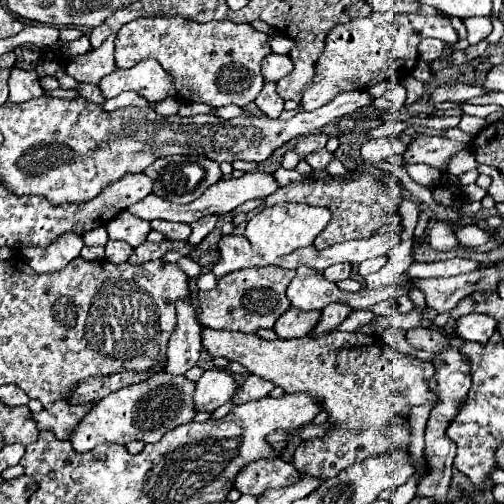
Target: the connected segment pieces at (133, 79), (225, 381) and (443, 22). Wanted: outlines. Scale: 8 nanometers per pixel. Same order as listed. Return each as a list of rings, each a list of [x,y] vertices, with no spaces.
[[[156,60],[138,62],[134,68],[116,70],[108,78],[102,78],[100,90],[106,98],[114,98],[126,90],[134,90],[150,104],[174,98],[178,94],[174,76],[168,74]]]
[[[206,370],[204,376],[196,382],[196,410],[214,412],[224,402],[232,400],[238,384],[228,370]]]
[[[372,12],[366,18],[356,18],[348,24],[340,24],[336,26],[328,38],[326,38],[326,48],[324,54],[320,56],[320,62],[316,64],[316,78],[314,78],[314,86],[310,86],[304,96],[300,106],[304,110],[316,110],[324,104],[328,104],[330,100],[336,98],[336,94],[340,92],[352,92],[352,90],[368,90],[370,86],[382,82],[382,80],[390,80],[390,78],[398,78],[402,76],[402,80],[406,76],[412,74],[416,62],[418,62],[418,44],[424,38],[440,38],[444,42],[458,42],[458,32],[452,28],[450,18],[448,16],[424,16],[424,14],[392,14],[392,12]]]

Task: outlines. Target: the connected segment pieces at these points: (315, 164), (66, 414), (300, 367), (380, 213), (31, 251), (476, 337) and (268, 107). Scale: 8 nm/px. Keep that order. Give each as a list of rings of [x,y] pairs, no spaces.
[[[326,148],[324,150],[320,150],[320,152],[316,152],[316,154],[310,154],[310,156],[306,156],[306,162],[314,168],[314,170],[324,170],[328,164],[330,164],[330,160],[334,158],[334,154],[332,152],[328,152]]]
[[[60,400],[60,402],[52,402],[52,404],[44,406],[44,410],[40,414],[34,414],[34,418],[36,418],[40,430],[50,430],[50,432],[54,432],[56,438],[70,440],[74,430],[82,422],[82,418],[94,406],[96,406],[96,402],[92,402],[92,404],[70,404],[66,400]]]
[[[206,328],[202,330],[202,344],[210,352],[210,356],[224,356],[228,360],[240,362],[250,374],[256,374],[264,380],[274,382],[280,386],[286,394],[296,394],[296,392],[306,392],[310,394],[316,402],[320,402],[322,410],[328,412],[328,424],[330,430],[320,436],[320,438],[310,438],[304,440],[292,458],[292,464],[298,472],[308,474],[318,480],[328,480],[336,476],[340,470],[362,462],[364,458],[370,456],[380,456],[380,454],[390,454],[396,450],[396,444],[400,444],[402,452],[408,456],[410,464],[416,466],[420,472],[420,478],[428,474],[428,460],[416,458],[414,454],[408,452],[410,448],[410,422],[408,422],[408,410],[418,404],[436,404],[438,402],[438,382],[436,382],[436,368],[432,362],[420,360],[414,354],[402,354],[392,350],[388,344],[384,344],[376,336],[368,336],[362,332],[328,332],[322,336],[304,336],[304,338],[292,338],[292,340],[264,340],[256,334],[244,334],[244,332],[230,332],[230,330],[212,330]]]
[[[352,172],[352,178],[330,178],[330,180],[314,180],[314,182],[294,182],[292,186],[284,186],[278,192],[270,194],[266,198],[266,206],[274,206],[278,202],[304,202],[312,206],[326,206],[332,212],[332,222],[322,230],[322,234],[316,238],[314,246],[318,250],[324,250],[336,242],[346,240],[362,240],[372,236],[382,224],[390,224],[390,220],[398,218],[400,208],[400,184],[384,184],[378,178],[372,178],[372,174],[356,174]]]
[[[64,234],[60,242],[54,242],[54,246],[48,248],[24,248],[20,254],[26,258],[26,262],[38,272],[38,274],[50,274],[64,270],[76,256],[80,256],[84,242],[78,234]]]
[[[468,314],[456,320],[456,338],[464,342],[484,344],[496,330],[496,320],[486,314]]]
[[[266,82],[264,90],[258,94],[258,98],[254,100],[254,104],[270,118],[278,118],[280,112],[284,110],[284,100],[278,96],[276,92],[276,84]]]

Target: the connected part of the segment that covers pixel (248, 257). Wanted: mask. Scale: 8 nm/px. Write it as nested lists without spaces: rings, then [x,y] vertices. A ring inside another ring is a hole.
[[[234,234],[224,236],[218,242],[218,248],[220,248],[220,260],[212,270],[216,274],[216,278],[224,278],[226,274],[242,270],[242,268],[266,266],[264,260],[258,260],[252,256],[250,242],[244,236],[234,236]]]

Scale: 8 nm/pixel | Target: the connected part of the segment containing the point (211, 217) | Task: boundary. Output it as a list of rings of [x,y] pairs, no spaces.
[[[208,214],[208,216],[202,216],[200,220],[196,220],[192,224],[192,236],[188,238],[188,242],[196,242],[196,244],[202,242],[214,230],[216,222],[218,222],[218,216],[216,214]]]

